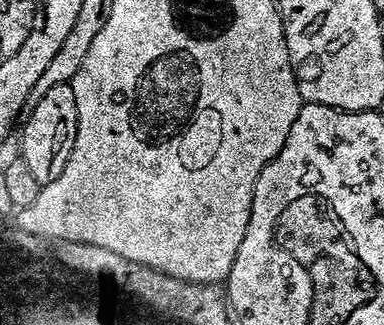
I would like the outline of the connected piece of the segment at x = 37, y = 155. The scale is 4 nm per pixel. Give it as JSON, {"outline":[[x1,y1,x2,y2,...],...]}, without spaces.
{"outline":[[70,83,55,84,24,115,25,127,21,130,21,150,19,157,25,161,28,170,35,175,35,180,42,184,55,180,59,172,67,164,69,157,73,155,73,145,77,135,77,121,79,120,79,108,75,104,75,92]]}

